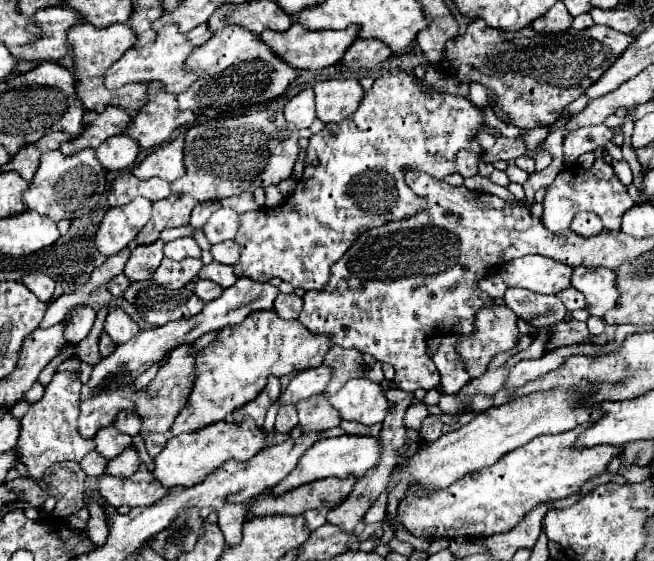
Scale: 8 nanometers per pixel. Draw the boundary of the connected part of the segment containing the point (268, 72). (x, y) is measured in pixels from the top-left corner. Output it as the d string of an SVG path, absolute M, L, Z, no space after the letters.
M227 26L215 32L209 42L197 46L195 52L191 52L187 58L187 68L197 66L205 70L205 78L199 78L187 92L177 96L177 100L181 110L193 110L197 114L199 108L199 112L207 118L233 116L255 104L269 102L281 96L301 72L289 66L257 34L243 26Z

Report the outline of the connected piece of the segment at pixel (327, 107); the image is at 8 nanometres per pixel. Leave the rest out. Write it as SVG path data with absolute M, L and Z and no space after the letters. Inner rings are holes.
M323 80L313 86L317 118L325 124L349 118L361 104L365 90L357 80Z

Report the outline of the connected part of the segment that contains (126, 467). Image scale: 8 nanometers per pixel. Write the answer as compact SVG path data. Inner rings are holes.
M129 446L125 452L121 452L117 458L113 458L109 462L109 466L107 466L105 472L107 474L113 474L113 476L127 478L127 476L133 476L139 470L141 464L143 464L143 460L139 458L137 448L135 446Z

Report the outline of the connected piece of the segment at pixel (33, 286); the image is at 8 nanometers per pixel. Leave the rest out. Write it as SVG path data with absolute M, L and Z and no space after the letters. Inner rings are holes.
M27 274L23 276L23 284L41 300L41 302L49 302L53 298L53 288L55 282L45 276L45 274Z

